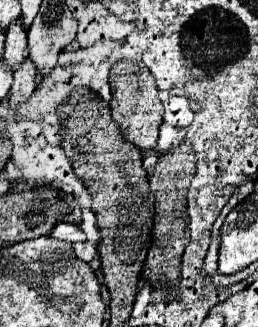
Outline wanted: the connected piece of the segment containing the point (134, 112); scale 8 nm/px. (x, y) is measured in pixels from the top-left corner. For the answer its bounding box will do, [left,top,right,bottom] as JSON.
[109,60,163,152]

